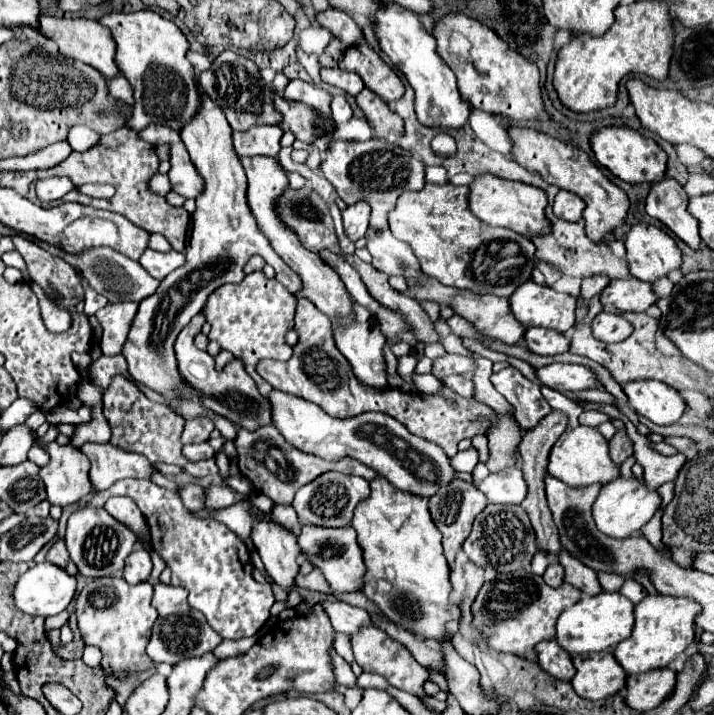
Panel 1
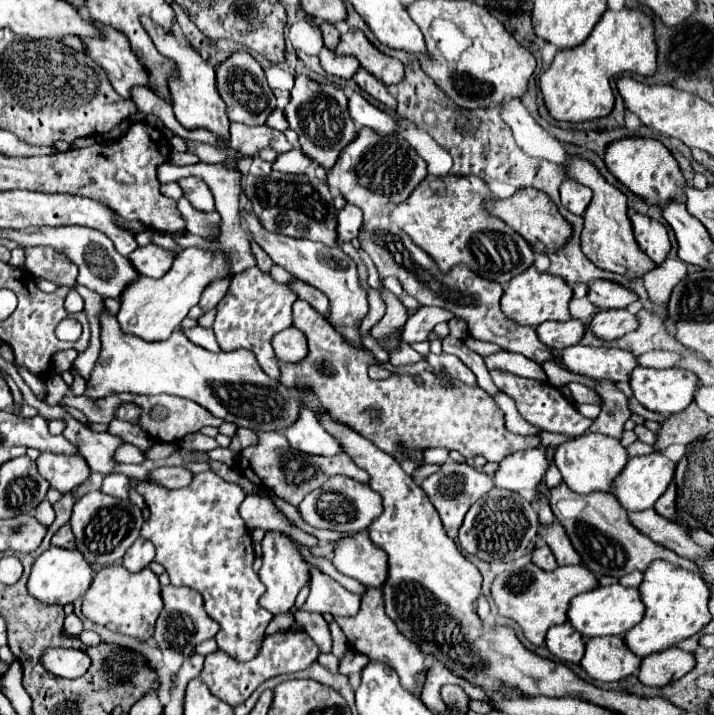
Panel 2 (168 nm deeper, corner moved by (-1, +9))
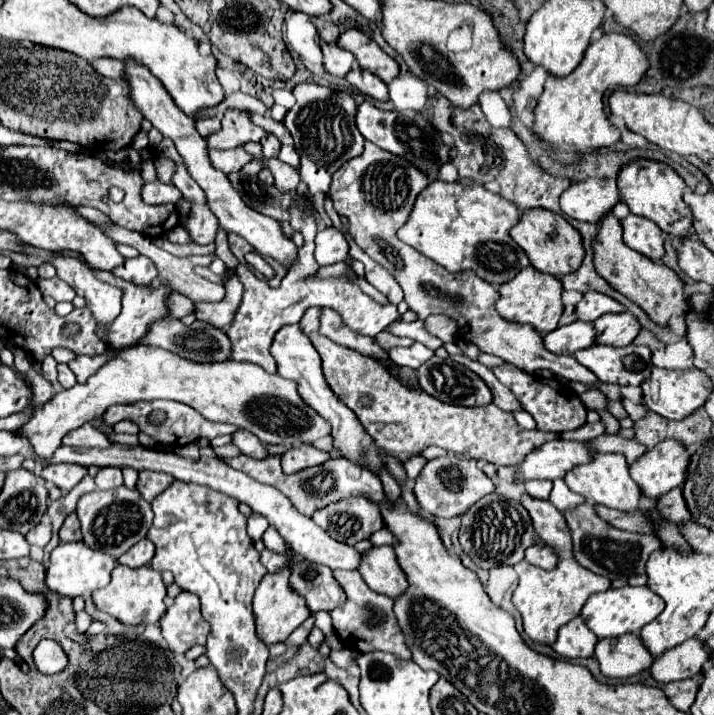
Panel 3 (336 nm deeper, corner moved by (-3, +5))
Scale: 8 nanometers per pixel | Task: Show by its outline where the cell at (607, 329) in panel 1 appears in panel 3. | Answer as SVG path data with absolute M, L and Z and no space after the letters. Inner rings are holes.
M631 312L605 314L595 324L597 342L607 346L629 346L639 334L641 326Z

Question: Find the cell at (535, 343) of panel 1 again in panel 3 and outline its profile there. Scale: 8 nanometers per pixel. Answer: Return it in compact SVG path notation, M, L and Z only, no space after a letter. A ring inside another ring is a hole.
M571 322L549 332L545 338L545 346L553 350L553 354L569 354L595 344L595 328L591 322ZM563 348L577 348L577 350L563 350Z

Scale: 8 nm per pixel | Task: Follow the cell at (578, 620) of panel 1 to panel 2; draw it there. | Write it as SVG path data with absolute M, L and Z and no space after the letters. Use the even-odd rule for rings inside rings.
M613 584L613 586L599 586L595 590L577 594L569 602L567 620L571 622L571 626L583 638L593 638L593 636L623 636L635 624L641 622L643 612L645 612L645 606L641 602L641 596L639 596L637 588L625 588L621 584Z

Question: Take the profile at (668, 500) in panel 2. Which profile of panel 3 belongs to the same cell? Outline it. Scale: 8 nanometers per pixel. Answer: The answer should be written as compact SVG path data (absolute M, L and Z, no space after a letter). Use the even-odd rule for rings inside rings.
M673 488L665 496L661 496L657 500L657 510L663 518L667 518L675 524L681 524L681 520L689 520L689 510L687 510L687 504L683 500L681 488Z

